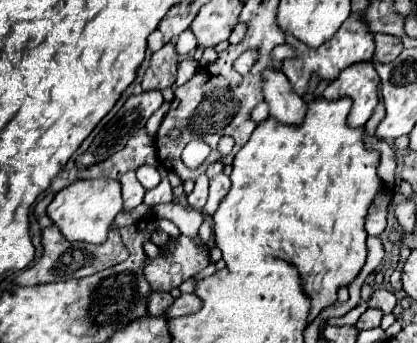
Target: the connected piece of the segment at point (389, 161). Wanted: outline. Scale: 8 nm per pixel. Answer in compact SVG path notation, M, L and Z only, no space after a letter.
M366 136L366 146L380 152L378 176L384 180L386 188L392 190L394 188L394 178L396 178L396 152L394 152L394 148L388 142L378 140L374 136Z

